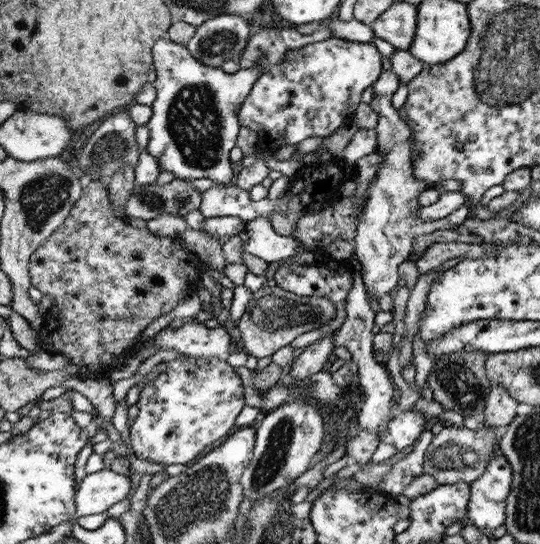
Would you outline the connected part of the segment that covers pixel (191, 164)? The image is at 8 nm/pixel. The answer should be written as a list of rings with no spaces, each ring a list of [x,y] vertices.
[[[165,37],[154,43],[157,91],[148,121],[150,139],[145,149],[156,159],[160,171],[168,171],[178,180],[208,178],[216,184],[234,182],[230,150],[236,145],[241,125],[238,112],[263,69],[257,63],[227,73],[196,59],[185,45]]]

